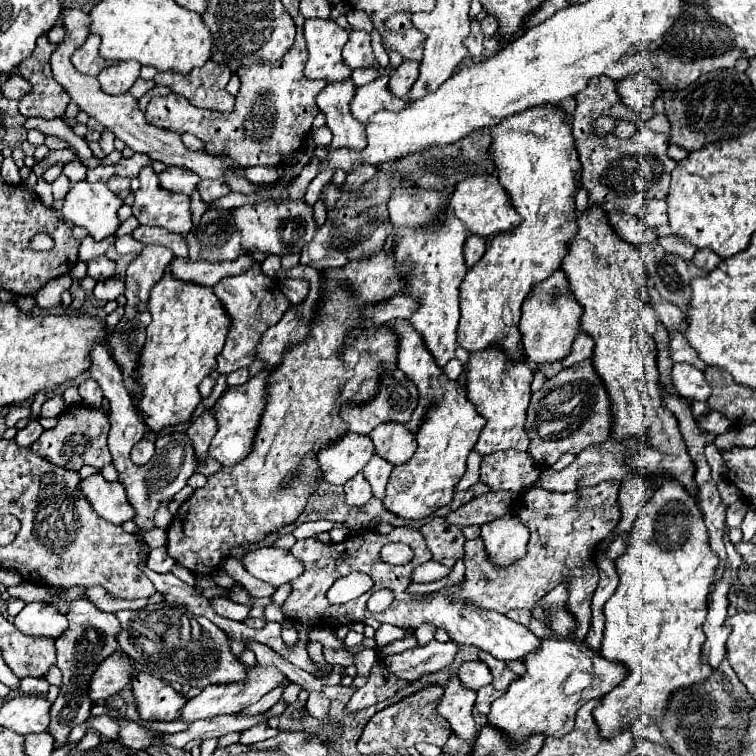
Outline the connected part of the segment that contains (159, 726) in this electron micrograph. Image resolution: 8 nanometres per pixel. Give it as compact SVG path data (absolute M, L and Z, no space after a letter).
M151 721L151 728L156 731L165 733L177 733L186 730L190 724L184 723L182 721L172 721L172 722L157 722Z

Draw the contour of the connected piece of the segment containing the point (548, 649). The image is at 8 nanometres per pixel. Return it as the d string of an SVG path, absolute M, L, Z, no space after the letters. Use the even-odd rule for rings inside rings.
M559 584L541 600L537 610L533 610L533 616L549 618L549 626L555 636L541 640L541 648L525 658L523 664L527 668L527 674L513 680L509 690L491 704L491 712L487 714L487 724L507 734L513 744L521 744L533 734L543 734L545 738L561 738L569 734L573 730L577 710L585 702L611 692L627 676L627 668L623 664L609 662L599 652L589 650L585 642L571 642L567 638L575 624L571 614L565 610L565 600L567 586ZM545 606L547 610L551 610L551 614L541 614Z

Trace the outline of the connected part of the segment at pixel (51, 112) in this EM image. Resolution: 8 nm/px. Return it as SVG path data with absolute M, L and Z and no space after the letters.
M41 36L33 54L25 62L21 62L21 66L17 66L19 76L23 76L31 84L29 94L19 100L19 112L23 116L51 120L65 114L71 98L65 88L53 78L49 66L49 58L55 48L57 44L51 44L47 36Z

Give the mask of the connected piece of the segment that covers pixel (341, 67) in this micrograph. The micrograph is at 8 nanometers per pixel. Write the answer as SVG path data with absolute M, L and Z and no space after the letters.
M305 20L305 42L307 42L307 64L305 76L309 80L343 82L351 78L351 70L341 58L341 50L349 34L333 20Z

